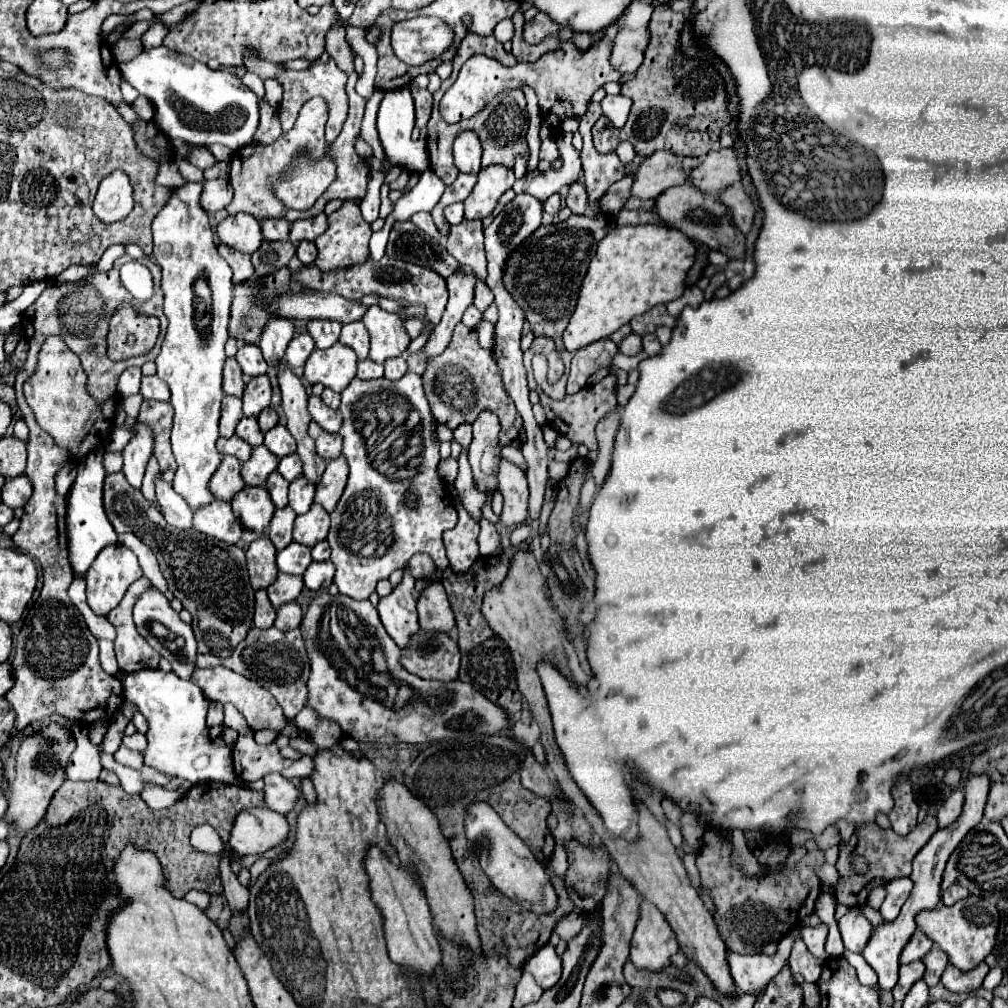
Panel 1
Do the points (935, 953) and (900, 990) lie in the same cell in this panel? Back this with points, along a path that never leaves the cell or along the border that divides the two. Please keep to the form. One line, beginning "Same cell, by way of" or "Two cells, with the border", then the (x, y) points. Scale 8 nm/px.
Two cells, with the border (922, 980), (923, 973), (925, 972), (925, 964), (923, 963), (923, 960)

